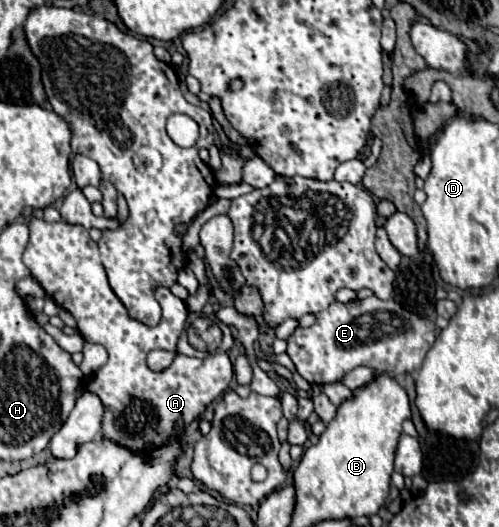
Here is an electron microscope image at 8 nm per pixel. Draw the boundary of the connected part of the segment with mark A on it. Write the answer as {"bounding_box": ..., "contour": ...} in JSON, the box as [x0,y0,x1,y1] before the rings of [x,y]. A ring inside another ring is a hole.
{"bounding_box":[24,217,234,451],"contour":[[[32,217],[28,227],[30,243],[24,251],[24,265],[42,289],[50,293],[60,307],[74,315],[82,337],[108,349],[108,363],[86,381],[86,387],[90,387],[90,391],[106,403],[102,437],[114,439],[134,451],[160,447],[172,437],[182,437],[184,427],[228,389],[234,377],[228,355],[218,353],[204,359],[194,359],[176,351],[178,337],[186,325],[188,309],[186,303],[172,295],[166,287],[156,289],[156,299],[162,307],[162,321],[156,327],[146,327],[130,319],[124,305],[108,285],[98,245],[90,239],[82,225],[64,221],[46,223],[44,219]],[[154,349],[176,353],[172,365],[160,373],[150,371],[146,365],[146,357]]]}

